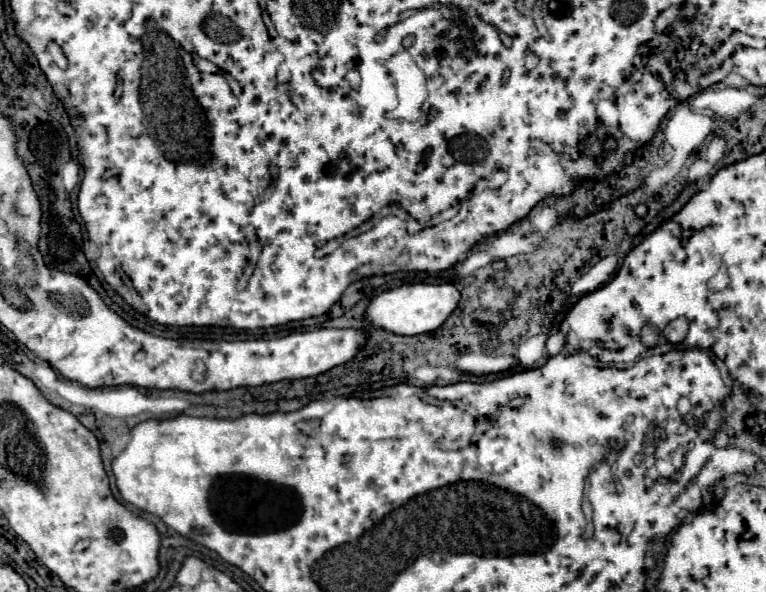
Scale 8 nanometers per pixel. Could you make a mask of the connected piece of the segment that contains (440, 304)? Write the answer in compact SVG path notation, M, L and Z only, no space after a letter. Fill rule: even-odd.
M402 284L370 300L366 308L366 322L374 328L388 330L400 336L434 332L454 312L458 300L460 300L460 292L454 284Z

